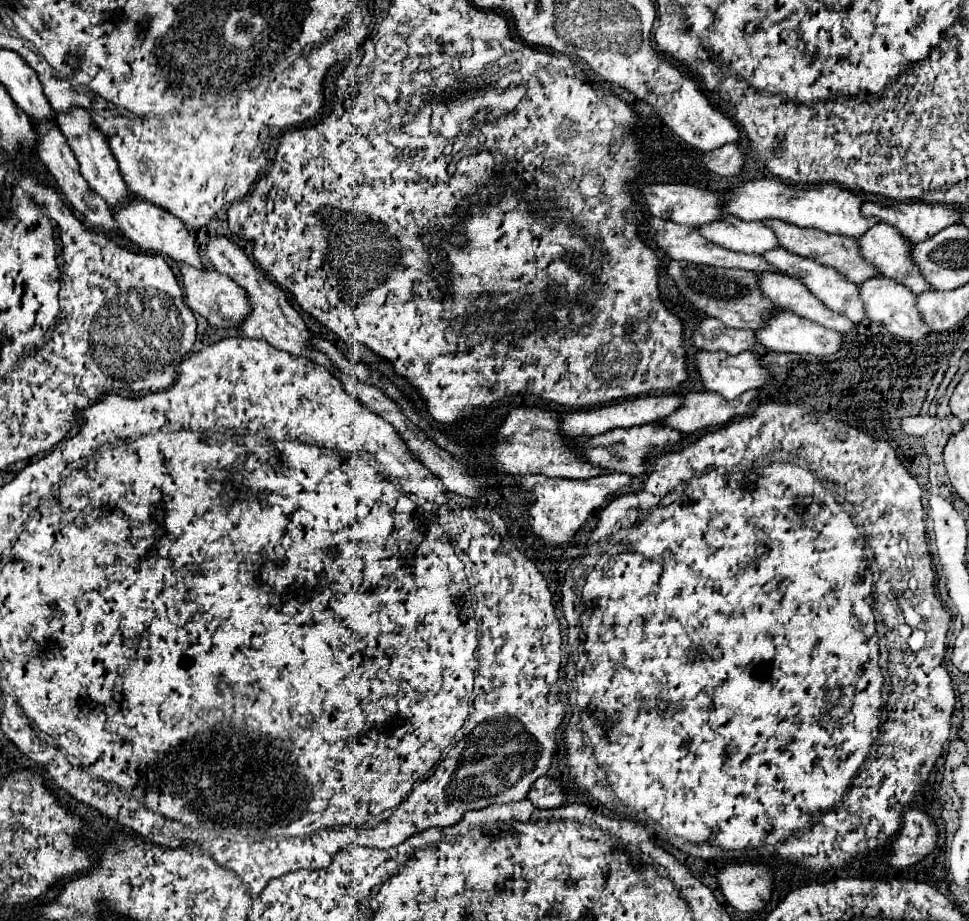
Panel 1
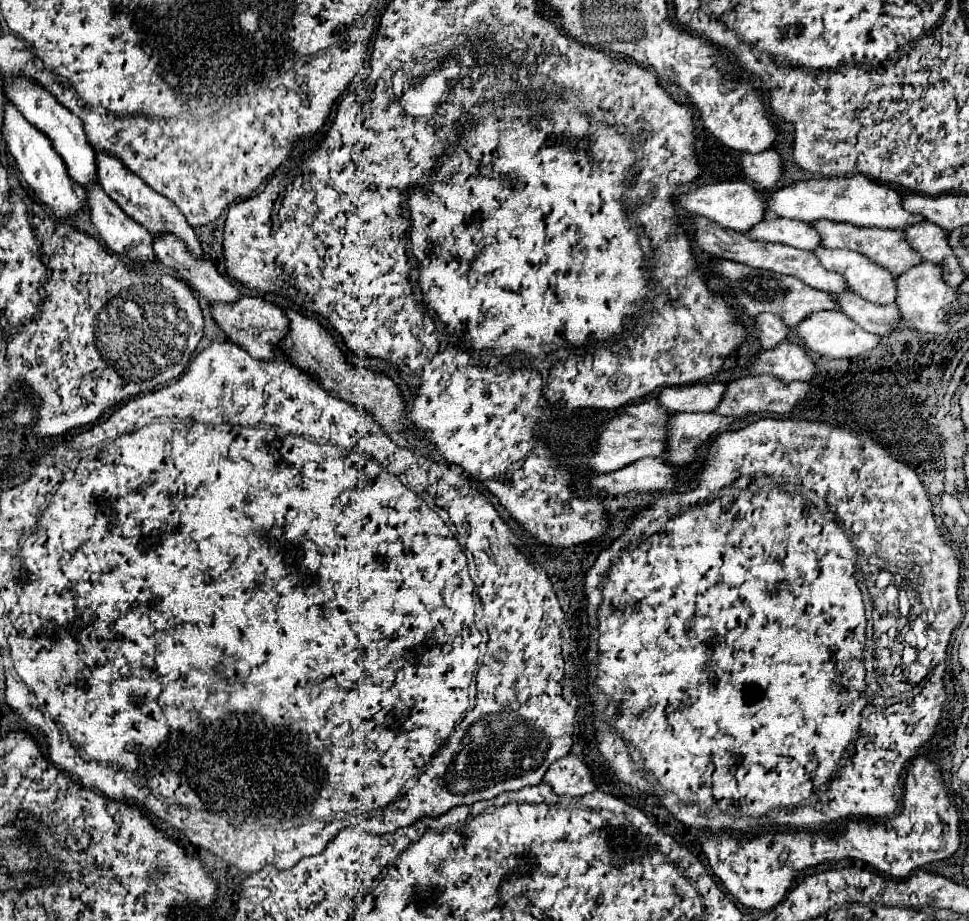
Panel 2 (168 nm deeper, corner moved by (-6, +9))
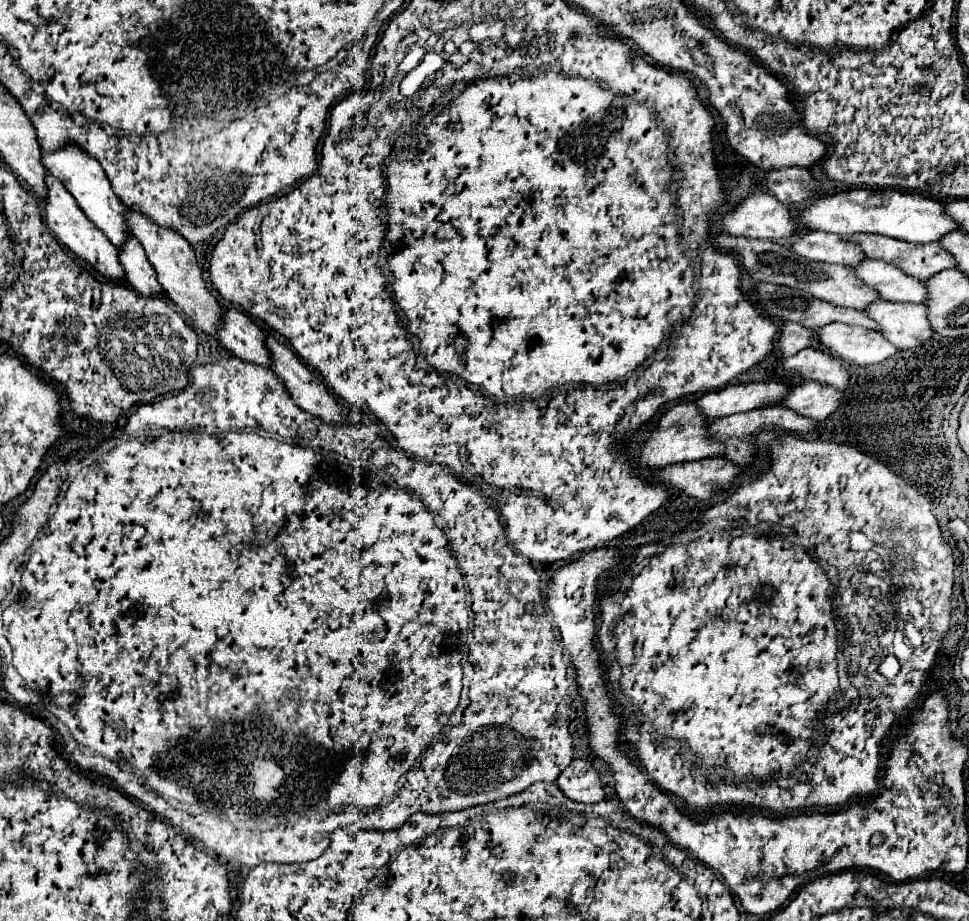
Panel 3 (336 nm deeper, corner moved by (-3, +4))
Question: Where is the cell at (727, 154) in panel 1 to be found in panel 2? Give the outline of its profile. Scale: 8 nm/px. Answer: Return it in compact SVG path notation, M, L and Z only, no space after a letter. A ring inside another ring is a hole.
M768 150L762 154L742 154L742 168L746 176L758 182L764 190L772 190L780 180L784 166L782 156L776 150Z

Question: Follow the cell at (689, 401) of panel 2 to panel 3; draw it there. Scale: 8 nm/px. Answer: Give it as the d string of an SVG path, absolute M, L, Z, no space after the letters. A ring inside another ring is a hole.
M737 383L727 385L725 389L703 393L695 405L707 419L725 417L733 413L743 413L751 409L759 409L763 405L775 403L783 399L787 393L787 385L783 383Z

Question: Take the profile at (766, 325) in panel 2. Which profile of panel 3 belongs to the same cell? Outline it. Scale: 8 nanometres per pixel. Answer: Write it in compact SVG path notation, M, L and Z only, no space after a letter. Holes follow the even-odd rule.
M787 321L787 323L781 325L777 347L779 347L783 357L789 357L789 355L795 355L797 351L809 347L811 345L811 337L813 337L813 333L809 329Z

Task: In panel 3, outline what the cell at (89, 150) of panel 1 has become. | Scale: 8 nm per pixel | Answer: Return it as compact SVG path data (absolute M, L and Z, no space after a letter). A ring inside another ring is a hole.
M127 207L127 213L129 213L127 223L131 223L131 233L143 243L145 253L147 253L153 269L157 271L157 281L161 283L161 287L165 289L169 299L191 319L191 323L195 327L199 327L201 331L215 337L215 323L221 319L221 305L211 295L211 291L207 289L207 285L201 277L201 269L197 265L193 247L175 229L159 227L157 223L147 219L147 215L143 215L141 211Z

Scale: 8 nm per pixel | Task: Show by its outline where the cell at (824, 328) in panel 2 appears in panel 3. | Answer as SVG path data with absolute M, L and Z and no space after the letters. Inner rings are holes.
M829 323L817 331L817 341L833 355L855 365L873 365L895 355L899 349L891 345L879 331Z

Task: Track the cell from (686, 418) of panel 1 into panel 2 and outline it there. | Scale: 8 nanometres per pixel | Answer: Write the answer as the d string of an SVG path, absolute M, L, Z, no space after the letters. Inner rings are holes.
M758 374L758 376L746 376L736 382L732 382L718 406L716 414L722 416L744 416L744 414L760 414L760 412L772 412L778 416L790 414L806 396L810 394L810 384L806 382L782 382L780 378L772 374Z

